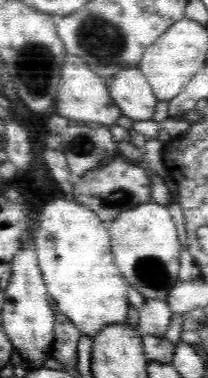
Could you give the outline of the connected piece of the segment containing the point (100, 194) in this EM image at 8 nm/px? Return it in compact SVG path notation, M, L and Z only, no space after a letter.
M117 154L112 162L103 167L88 170L81 177L74 179L70 197L78 204L92 209L104 222L112 222L121 212L138 206L151 198L151 180L148 170L132 164Z

